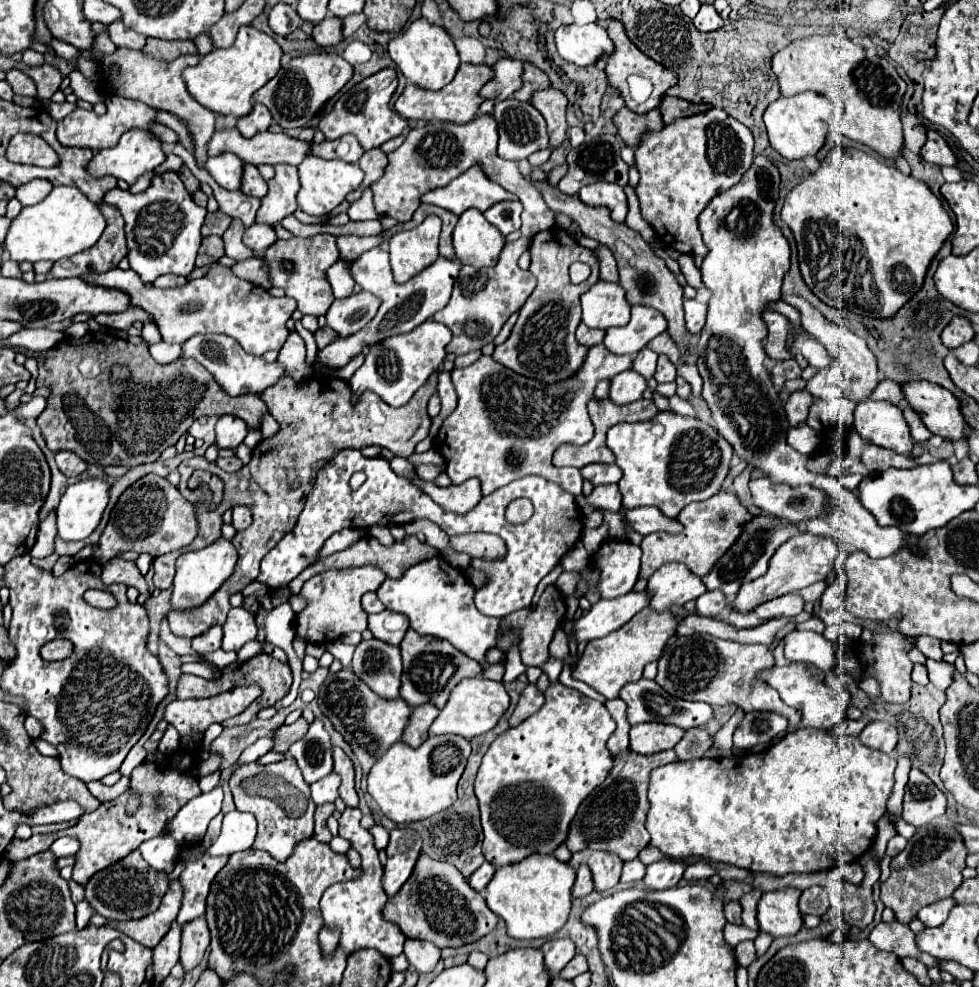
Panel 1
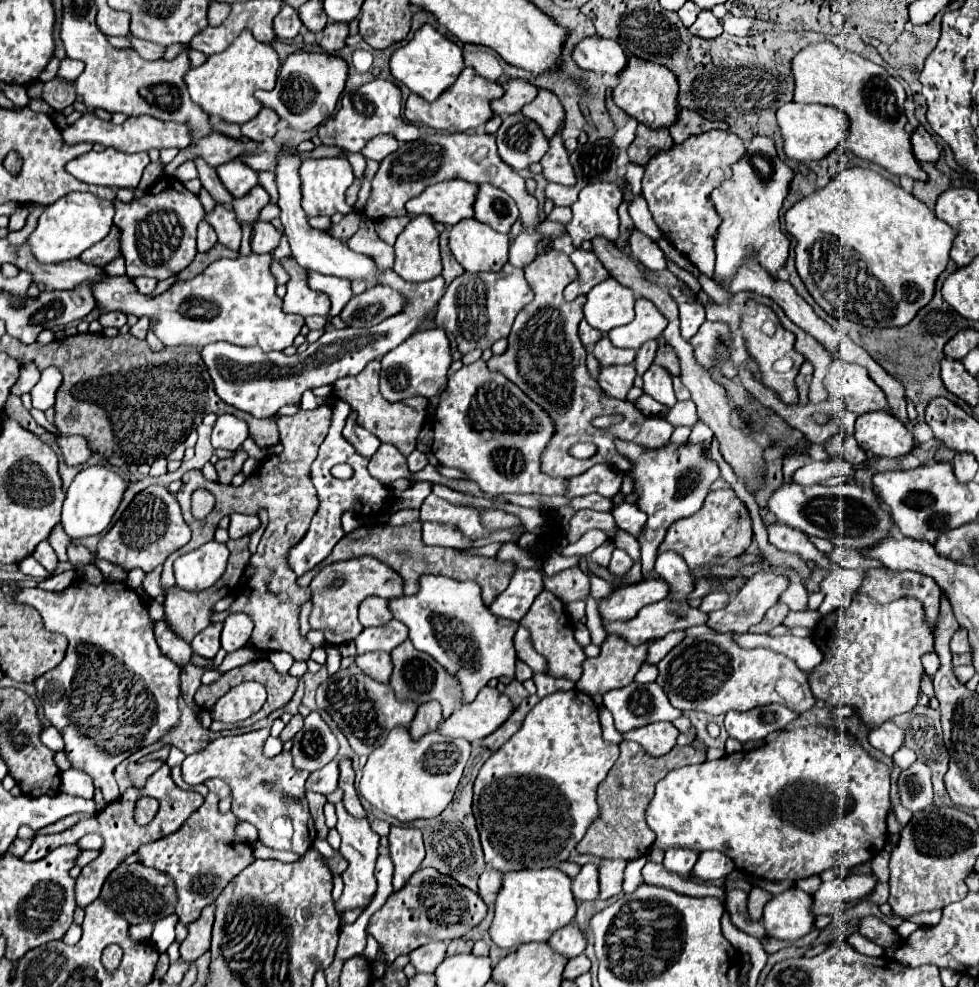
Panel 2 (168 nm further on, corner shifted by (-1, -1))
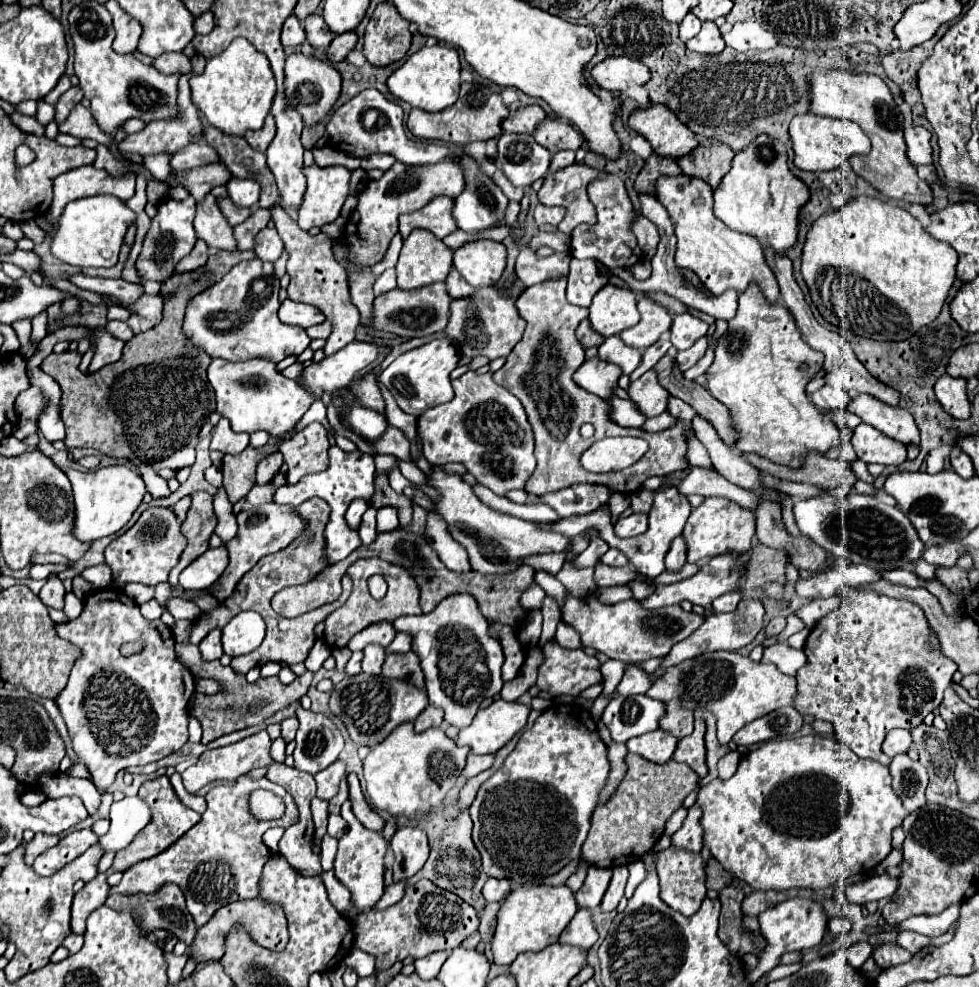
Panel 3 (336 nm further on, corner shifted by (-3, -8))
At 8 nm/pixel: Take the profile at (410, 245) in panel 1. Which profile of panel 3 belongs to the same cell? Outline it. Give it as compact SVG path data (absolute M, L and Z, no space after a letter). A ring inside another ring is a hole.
M414 229L404 241L396 271L400 289L416 289L444 281L452 267L452 249L426 229Z

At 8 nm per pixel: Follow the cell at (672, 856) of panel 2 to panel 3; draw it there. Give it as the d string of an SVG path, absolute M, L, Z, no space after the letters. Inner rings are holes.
M698 805L688 809L688 817L684 819L682 829L672 835L672 847L680 847L680 849L688 849L688 851L700 853L700 849L702 849L700 817L702 817L702 809Z

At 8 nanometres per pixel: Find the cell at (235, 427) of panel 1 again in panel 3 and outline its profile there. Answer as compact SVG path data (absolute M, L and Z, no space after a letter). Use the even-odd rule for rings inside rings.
M224 417L218 421L218 425L212 431L212 441L210 441L210 449L212 451L222 451L222 453L230 453L230 455L238 455L248 447L248 435L246 433L234 433L230 429L230 421L226 421Z

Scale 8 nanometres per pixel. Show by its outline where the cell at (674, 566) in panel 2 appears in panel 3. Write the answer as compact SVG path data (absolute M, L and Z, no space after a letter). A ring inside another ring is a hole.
M680 535L678 539L672 541L672 547L666 555L666 569L668 571L678 571L678 569L684 567L684 563L686 563L686 541Z

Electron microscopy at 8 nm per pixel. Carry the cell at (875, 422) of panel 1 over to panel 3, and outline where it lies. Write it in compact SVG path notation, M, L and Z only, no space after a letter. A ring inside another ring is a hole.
M860 423L854 429L850 439L856 455L864 463L880 463L880 465L900 465L906 461L906 447L882 431L870 427L868 423Z

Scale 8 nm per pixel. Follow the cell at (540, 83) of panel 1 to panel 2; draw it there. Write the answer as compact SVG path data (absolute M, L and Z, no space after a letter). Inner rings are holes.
M538 88L538 96L528 106L524 106L522 114L534 120L542 128L546 138L552 138L552 134L556 134L556 130L564 122L564 108L560 100L556 98L556 94L544 88Z

